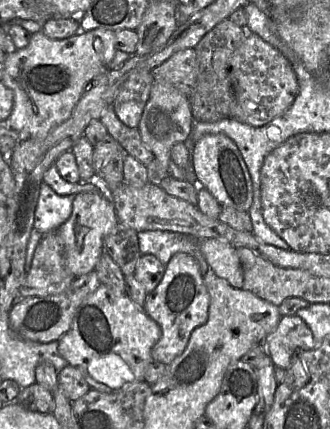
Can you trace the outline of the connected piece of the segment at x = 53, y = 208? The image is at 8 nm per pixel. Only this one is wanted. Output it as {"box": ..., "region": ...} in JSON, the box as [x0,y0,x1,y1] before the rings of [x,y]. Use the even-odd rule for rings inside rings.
{"box":[25,183,74,271],"region":[[[41,183],[34,223],[26,249],[25,271],[29,271],[35,249],[44,235],[57,231],[72,213],[74,195],[60,196],[49,185]]]}

